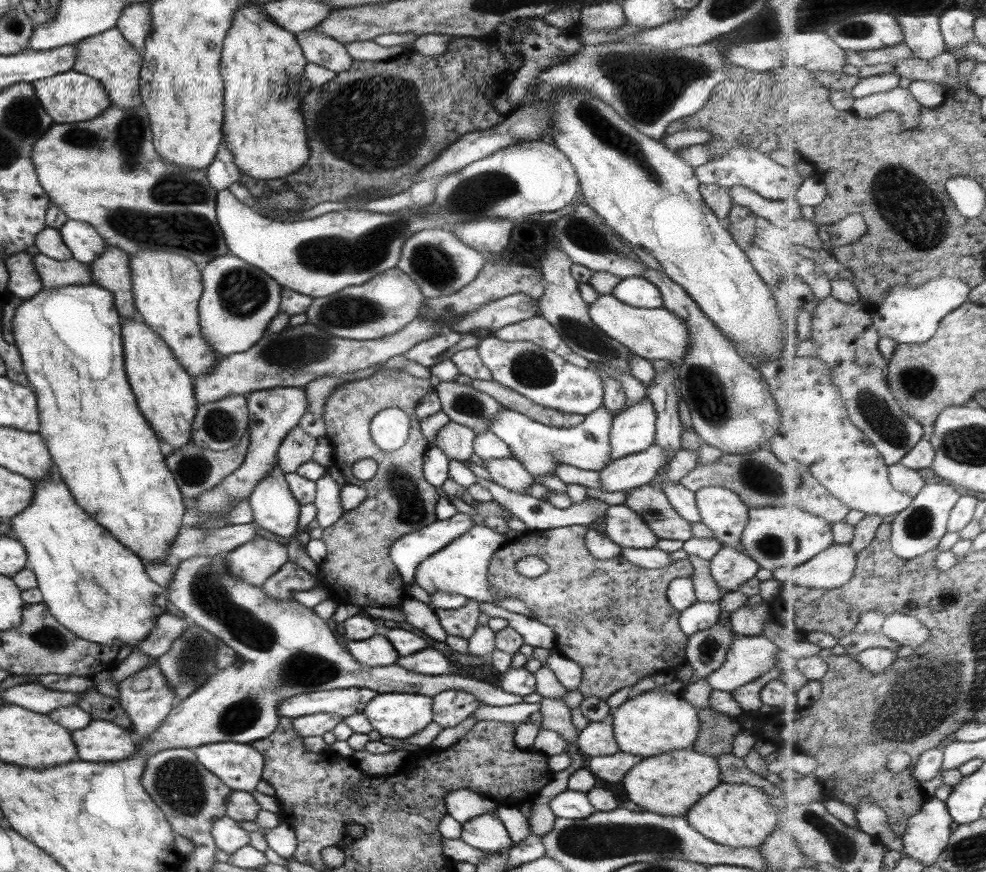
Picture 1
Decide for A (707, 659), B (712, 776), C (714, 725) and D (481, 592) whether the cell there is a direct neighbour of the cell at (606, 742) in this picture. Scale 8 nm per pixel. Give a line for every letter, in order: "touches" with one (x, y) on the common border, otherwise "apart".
A: apart
B: apart
C: apart
D: apart

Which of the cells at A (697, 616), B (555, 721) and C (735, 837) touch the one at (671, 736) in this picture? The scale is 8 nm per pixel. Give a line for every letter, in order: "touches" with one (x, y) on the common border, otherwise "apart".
A: apart
B: apart
C: apart

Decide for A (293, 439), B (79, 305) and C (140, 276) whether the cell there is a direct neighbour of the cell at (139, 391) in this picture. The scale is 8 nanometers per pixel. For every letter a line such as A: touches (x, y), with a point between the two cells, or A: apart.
A: apart
B: touches (142, 414)
C: touches (166, 345)

